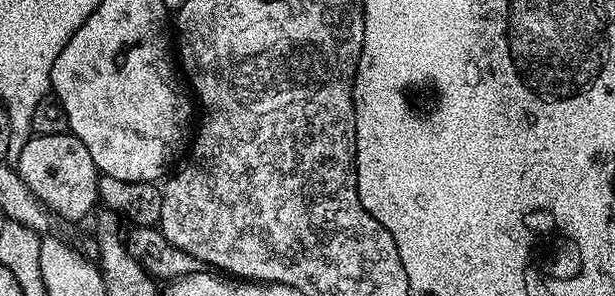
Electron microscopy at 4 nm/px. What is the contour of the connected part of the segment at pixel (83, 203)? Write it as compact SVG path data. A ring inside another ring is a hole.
M71 132L60 135L34 135L28 143L24 143L24 151L20 151L20 159L17 163L17 171L20 179L36 195L36 199L45 209L50 210L55 218L63 217L66 221L82 221L94 209L94 204L99 204L98 182L100 174L96 163L92 163L92 155L88 155L88 147L80 143Z

